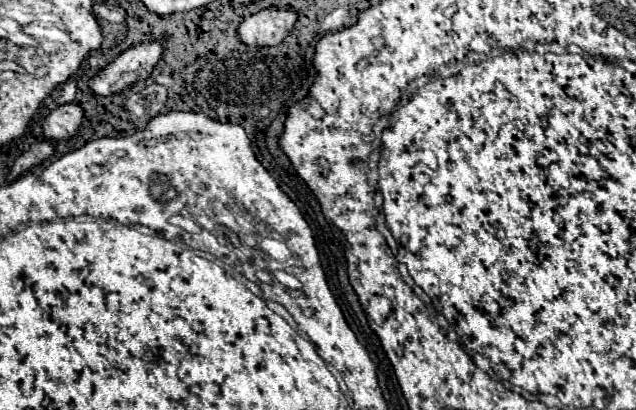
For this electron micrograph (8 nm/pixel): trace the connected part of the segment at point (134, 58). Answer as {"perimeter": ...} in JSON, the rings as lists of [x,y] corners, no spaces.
{"perimeter":[[[157,40],[127,48],[89,80],[89,92],[95,96],[111,96],[133,86],[139,80],[149,78],[151,70],[163,56],[163,50],[163,44]]]}

